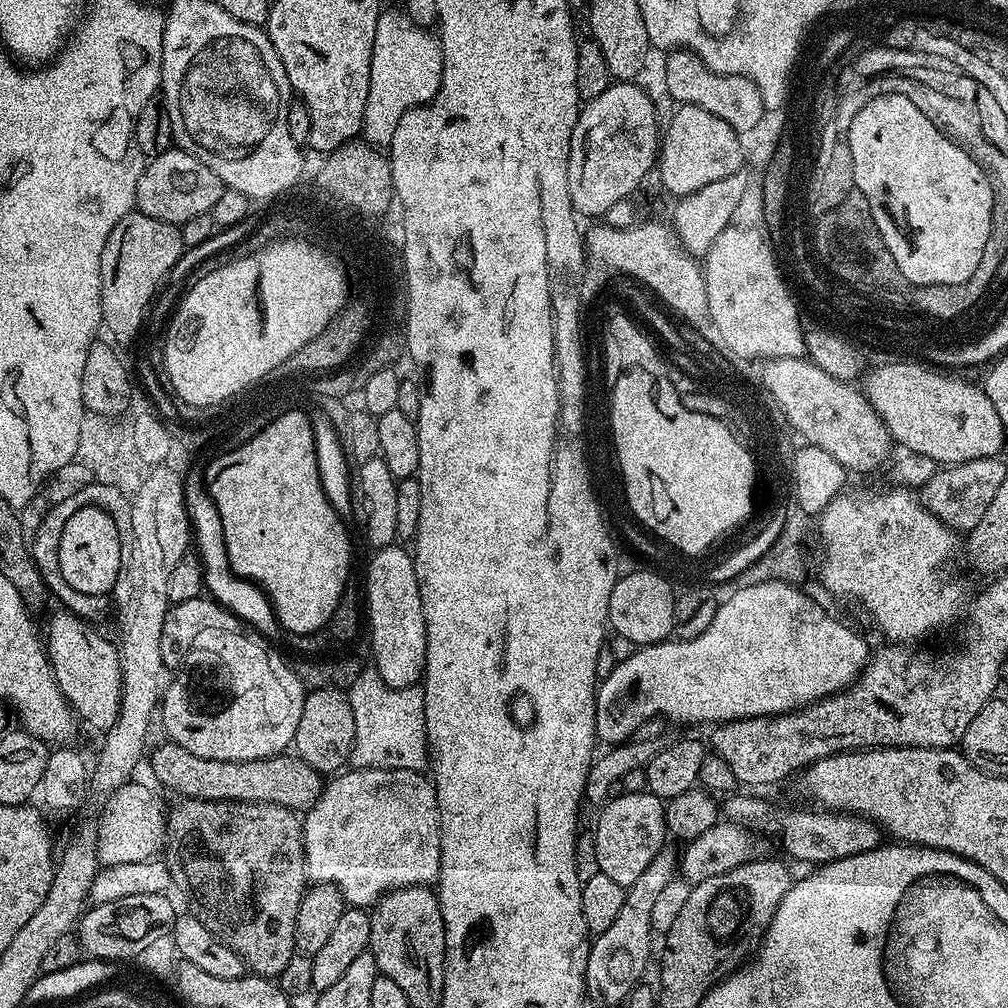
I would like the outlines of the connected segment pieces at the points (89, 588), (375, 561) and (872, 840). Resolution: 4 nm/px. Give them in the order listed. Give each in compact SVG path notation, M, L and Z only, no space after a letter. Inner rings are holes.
M87 507L71 515L62 530L56 556L59 579L74 586L74 590L91 596L111 593L120 564L119 534L110 514L101 508Z
M393 542L377 548L368 564L366 628L372 631L372 660L376 673L391 688L411 688L421 683L426 662L426 622L411 551Z
M732 794L723 801L722 812L731 823L740 824L749 830L764 831L768 836L776 836L778 843L784 847L785 857L793 856L808 866L829 864L854 854L869 852L881 847L882 829L878 823L859 816L854 812L787 812L784 808L775 808L768 800L760 796L740 796Z

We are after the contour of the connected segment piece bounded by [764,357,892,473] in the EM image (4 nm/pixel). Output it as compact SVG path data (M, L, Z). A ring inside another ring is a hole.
M793 357L782 362L771 362L764 370L764 380L770 386L772 393L776 394L776 402L788 415L788 419L794 420L796 434L805 443L818 446L826 453L833 455L847 471L868 472L876 469L888 456L892 439L888 427L882 422L880 415L870 406L867 396L861 389L852 385L849 381L831 378L824 370L805 357Z

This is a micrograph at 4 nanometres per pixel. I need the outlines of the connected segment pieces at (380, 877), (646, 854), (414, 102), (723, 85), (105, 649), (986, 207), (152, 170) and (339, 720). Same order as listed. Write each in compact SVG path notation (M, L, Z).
M352 768L333 775L323 785L320 797L302 816L304 830L304 870L309 881L317 884L332 884L342 894L345 905L353 908L371 909L380 897L397 889L409 888L415 884L432 886L440 878L440 811L436 797L435 783L424 772L410 770L386 770L385 768Z
M627 790L620 798L614 798L603 805L600 817L596 820L596 849L598 850L598 866L606 878L614 878L627 890L636 881L638 874L650 866L654 854L666 844L664 826L665 801L652 792Z
M381 11L370 62L370 94L366 102L363 139L373 146L391 145L398 118L411 108L419 108L433 100L440 89L443 73L444 49L439 39L429 29L413 24L403 11Z
M672 50L667 56L668 61L664 64L664 88L676 99L677 105L702 106L702 110L710 110L710 114L722 118L722 122L729 124L738 133L757 125L765 110L764 99L751 78L720 76L710 71L706 62L698 58L698 54L687 50Z
M59 610L48 620L46 651L52 663L54 678L68 699L68 705L81 721L92 728L107 730L114 726L120 713L122 674L120 673L120 649L100 632L95 632L87 620L67 610Z
M882 94L875 96L870 102L854 114L854 118L848 122L848 141L850 142L850 158L854 162L855 180L866 180L866 186L863 188L863 194L867 194L868 200L876 210L876 220L886 231L886 236L890 238L891 254L895 257L895 263L898 270L911 284L921 285L946 285L966 283L974 273L979 259L982 258L983 246L986 244L986 238L990 234L991 210L992 210L992 187L988 181L988 175L966 154L966 150L953 142L950 137L944 136L940 132L932 132L932 124L920 116L920 110L910 102L909 98L902 94Z
M175 146L168 151L151 157L144 165L142 178L138 180L136 208L150 218L158 218L167 224L182 225L198 214L209 214L214 202L222 198L226 190L224 183L198 158Z
M313 688L304 697L302 718L298 722L298 730L294 741L295 755L307 762L314 771L321 774L336 774L349 763L354 746L354 710L350 706L347 695L339 688Z

